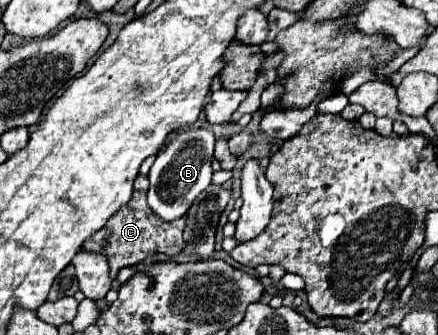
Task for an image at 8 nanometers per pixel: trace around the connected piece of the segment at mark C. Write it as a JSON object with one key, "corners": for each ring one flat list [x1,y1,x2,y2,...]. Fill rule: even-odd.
{"corners":[[139,175,135,179,131,201,125,207,121,207,117,211,117,215,113,215,105,223,105,227,101,227,101,231,97,231,93,237,89,237,83,243,83,249,103,253,109,259,111,277,115,277,121,267,141,263,145,257,149,257,153,253,165,253,169,257,181,253,181,247,183,247,181,235,183,235,183,227,185,227,185,217,175,219,173,223,165,223,165,221,157,219,153,215,151,207,147,205,147,189,149,189,149,179,145,175]]}

